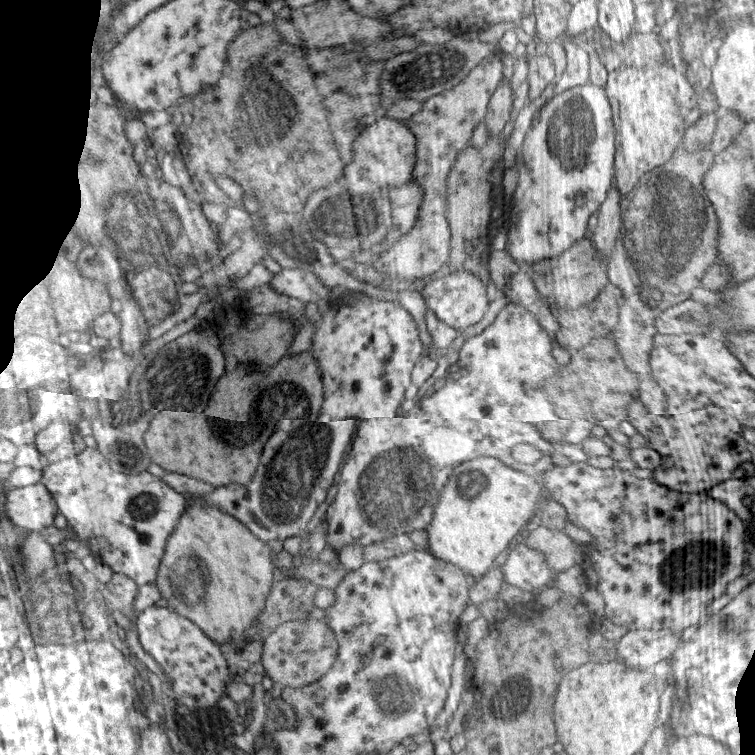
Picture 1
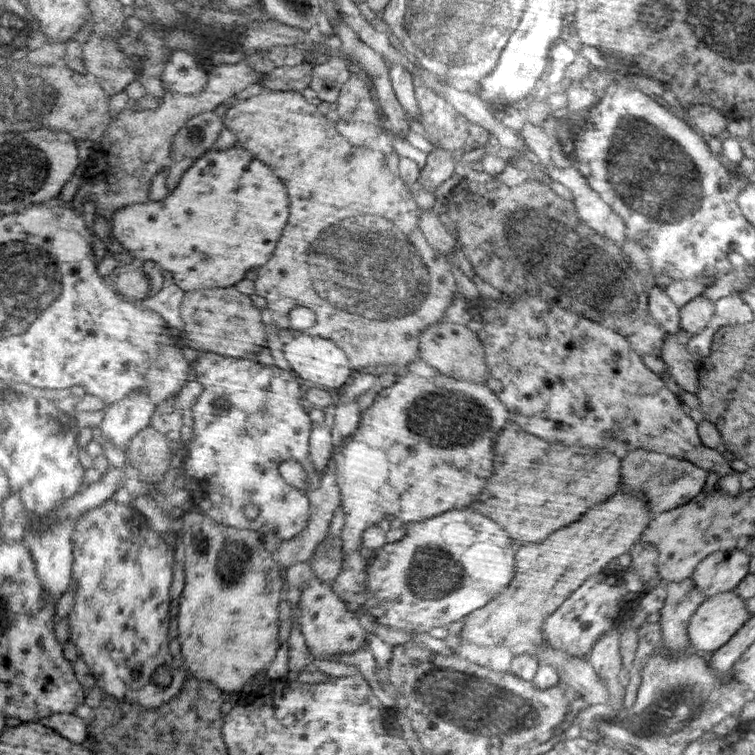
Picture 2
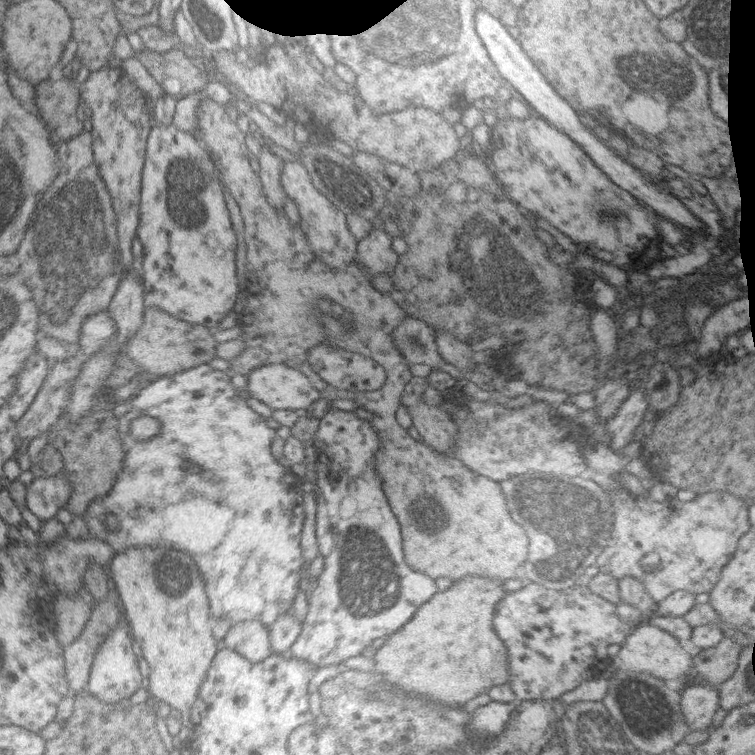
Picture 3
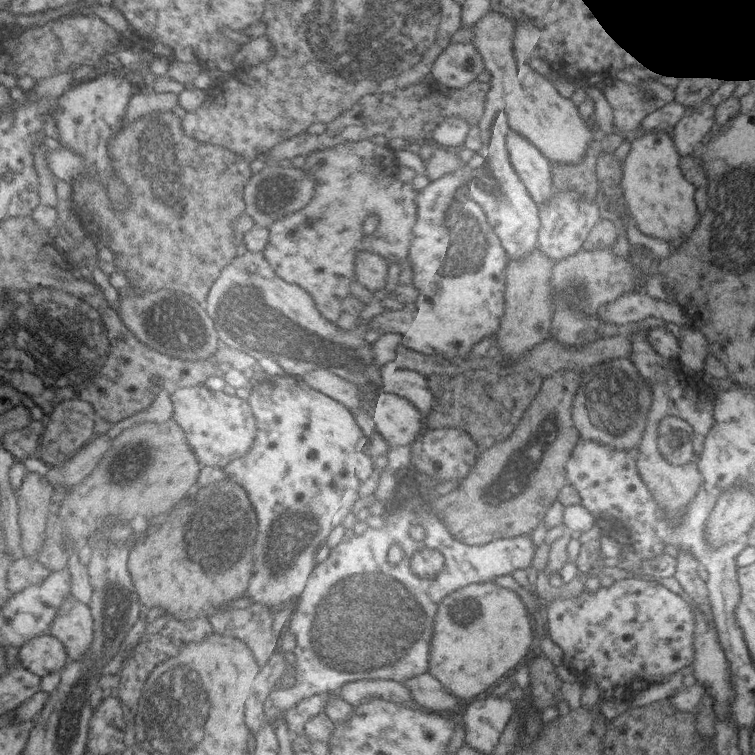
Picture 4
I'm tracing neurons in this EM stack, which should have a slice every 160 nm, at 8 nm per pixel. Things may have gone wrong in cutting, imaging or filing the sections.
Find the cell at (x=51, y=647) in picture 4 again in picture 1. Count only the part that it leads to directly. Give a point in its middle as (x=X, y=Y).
(x=31, y=507)

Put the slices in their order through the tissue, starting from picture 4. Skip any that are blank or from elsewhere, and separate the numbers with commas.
4, 1, 3, 2

